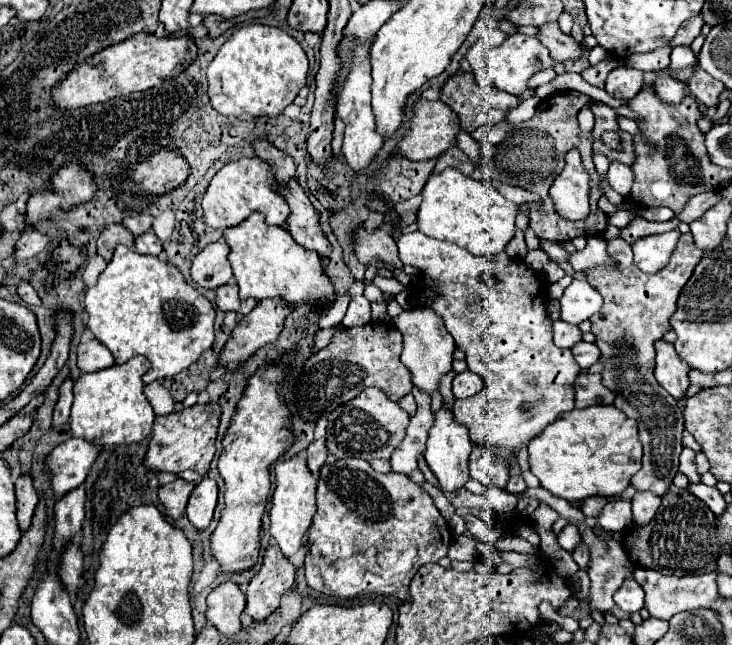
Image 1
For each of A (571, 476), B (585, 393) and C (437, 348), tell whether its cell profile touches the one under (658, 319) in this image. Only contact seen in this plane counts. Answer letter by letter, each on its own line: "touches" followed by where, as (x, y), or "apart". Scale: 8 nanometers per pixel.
A: touches (634, 420)
B: touches (607, 388)
C: apart

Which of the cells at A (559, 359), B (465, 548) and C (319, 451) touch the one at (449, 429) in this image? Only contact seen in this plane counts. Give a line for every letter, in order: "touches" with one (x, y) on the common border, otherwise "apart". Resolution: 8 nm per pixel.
A: touches (464, 426)
B: apart
C: apart

